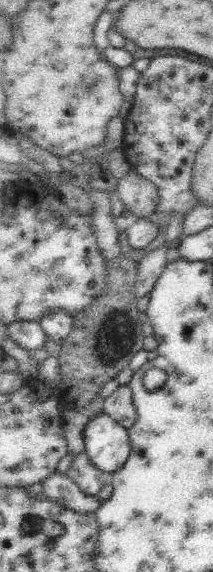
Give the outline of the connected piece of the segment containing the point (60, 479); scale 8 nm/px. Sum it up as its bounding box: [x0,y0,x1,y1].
[43,472,104,512]

